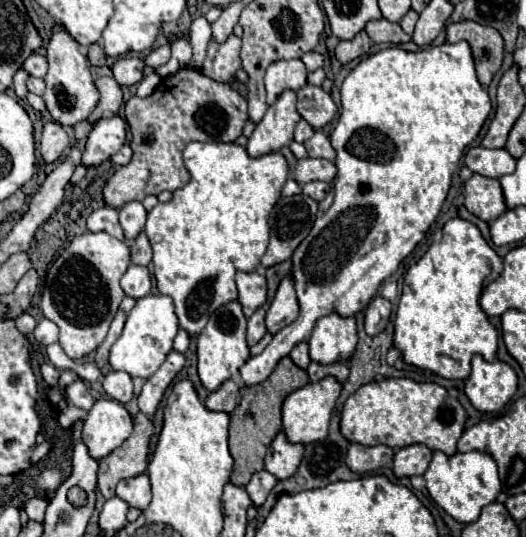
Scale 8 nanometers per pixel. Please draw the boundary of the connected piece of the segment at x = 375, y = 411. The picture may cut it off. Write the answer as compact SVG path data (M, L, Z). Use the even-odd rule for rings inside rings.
M385 378L381 382L363 384L343 406L341 434L349 442L363 446L385 444L403 448L411 444L425 444L431 450L441 450L447 456L457 452L457 440L465 428L465 410L457 398L451 398L449 420L449 392L435 382L415 382L411 378Z

